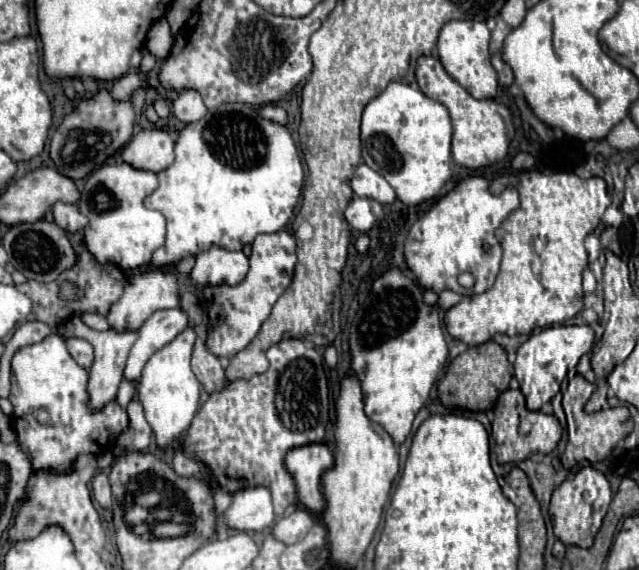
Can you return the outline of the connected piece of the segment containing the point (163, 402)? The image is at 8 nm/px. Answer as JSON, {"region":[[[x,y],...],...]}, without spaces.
{"region":[[[192,327],[184,329],[174,341],[170,341],[166,347],[156,351],[148,359],[142,377],[138,381],[138,399],[144,407],[144,415],[160,447],[170,447],[170,443],[174,443],[180,437],[180,433],[188,429],[198,411],[202,385],[198,383],[198,379],[190,369],[194,343],[196,343],[196,331]]]}

